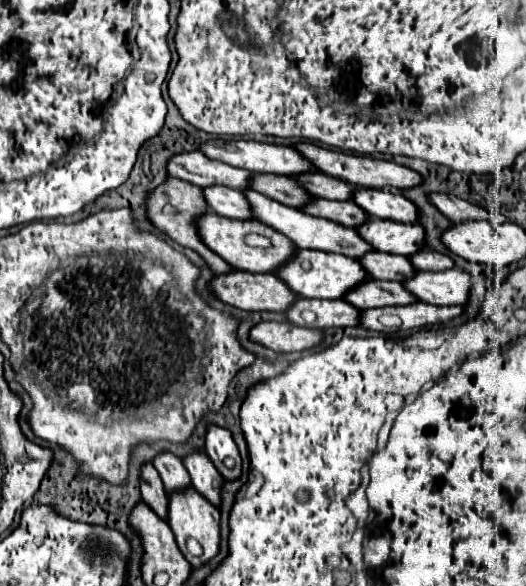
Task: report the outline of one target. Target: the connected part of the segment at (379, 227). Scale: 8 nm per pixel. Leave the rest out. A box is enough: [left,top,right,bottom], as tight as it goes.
[356,218,424,256]

